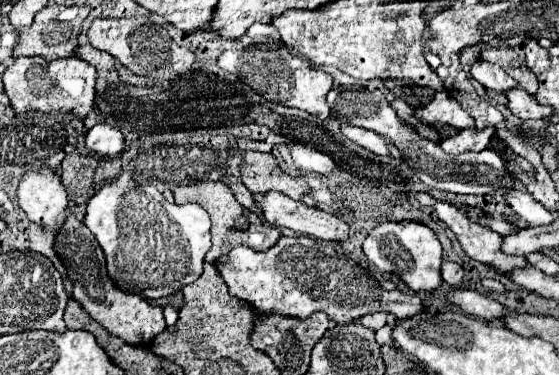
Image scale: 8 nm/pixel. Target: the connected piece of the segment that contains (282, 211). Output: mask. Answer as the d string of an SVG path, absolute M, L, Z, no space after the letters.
M271 191L263 197L257 197L257 203L265 213L265 219L273 225L281 225L295 233L335 243L347 241L349 237L349 225L345 221L321 209L307 207L301 201L293 201L285 193Z

